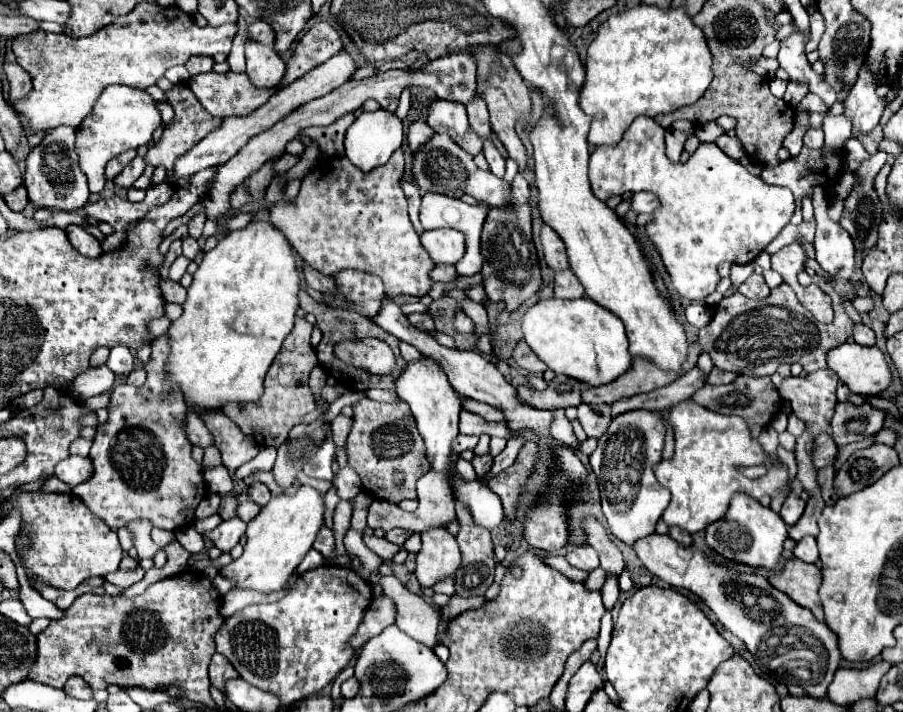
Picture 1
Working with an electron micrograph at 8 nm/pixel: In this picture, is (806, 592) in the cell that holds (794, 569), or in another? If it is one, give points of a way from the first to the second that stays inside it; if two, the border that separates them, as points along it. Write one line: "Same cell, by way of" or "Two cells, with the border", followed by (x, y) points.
Same cell, by way of (802, 581)

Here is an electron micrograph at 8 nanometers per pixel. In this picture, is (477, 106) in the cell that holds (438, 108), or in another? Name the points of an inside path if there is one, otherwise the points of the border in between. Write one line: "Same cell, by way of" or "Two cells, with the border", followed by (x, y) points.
Two cells, with the border (466, 106), (470, 126), (477, 132), (477, 135), (479, 135), (479, 137), (482, 140)

